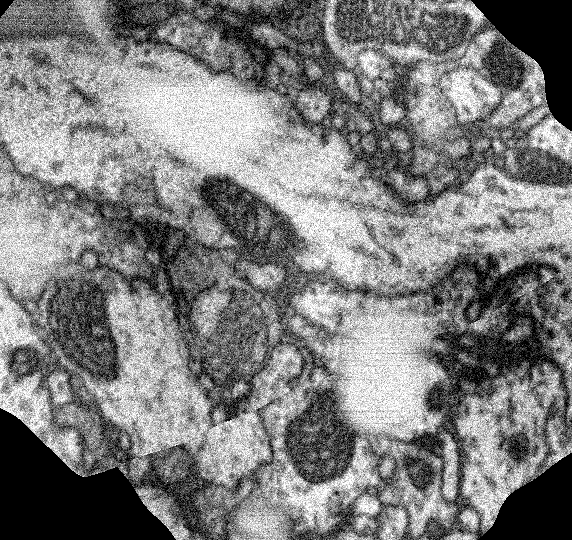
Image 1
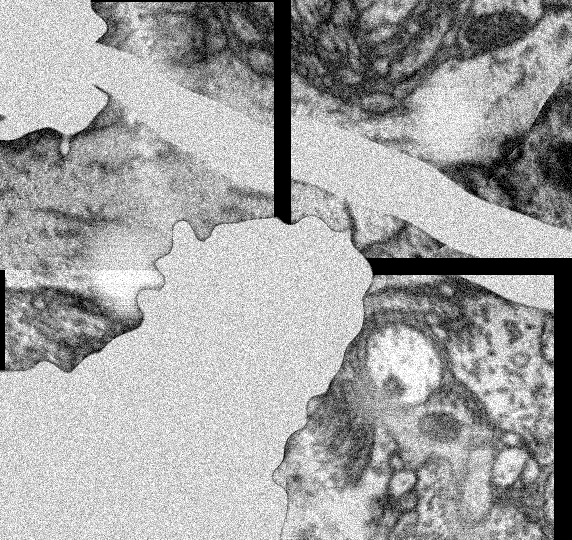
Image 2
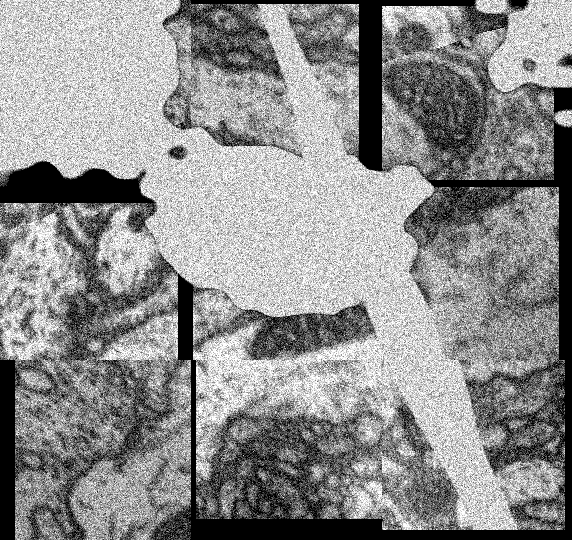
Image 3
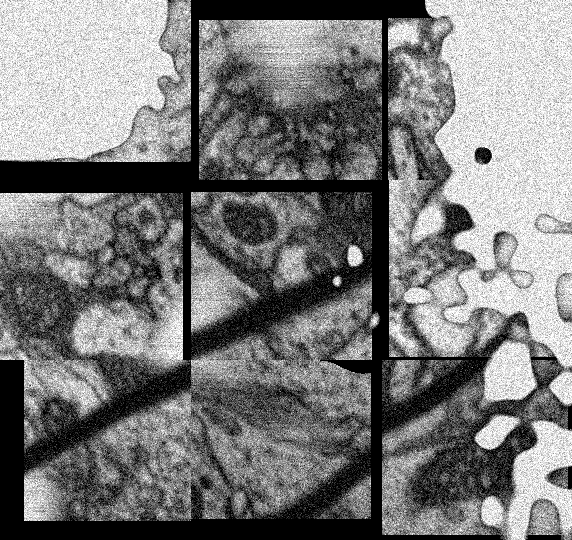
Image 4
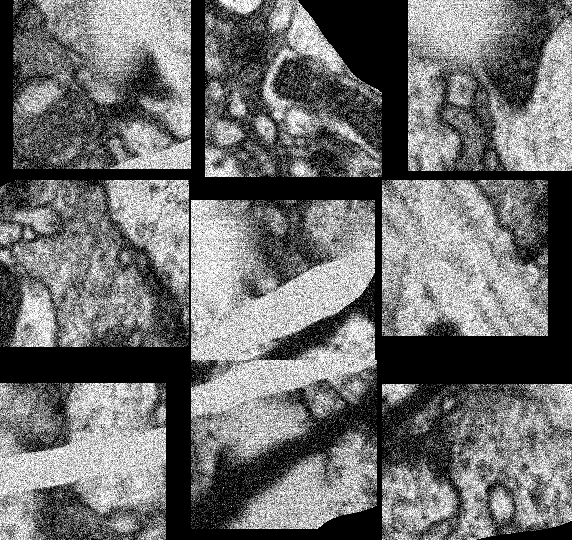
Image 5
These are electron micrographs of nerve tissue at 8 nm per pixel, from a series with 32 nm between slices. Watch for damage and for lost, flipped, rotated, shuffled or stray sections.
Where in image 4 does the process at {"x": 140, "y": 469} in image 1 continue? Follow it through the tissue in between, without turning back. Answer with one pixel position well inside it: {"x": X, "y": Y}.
{"x": 289, "y": 404}

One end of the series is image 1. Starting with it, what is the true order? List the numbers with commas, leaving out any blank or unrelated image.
1, 5, 3, 2, 4

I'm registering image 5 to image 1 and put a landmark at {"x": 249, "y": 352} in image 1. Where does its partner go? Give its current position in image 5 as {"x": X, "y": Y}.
{"x": 61, "y": 146}

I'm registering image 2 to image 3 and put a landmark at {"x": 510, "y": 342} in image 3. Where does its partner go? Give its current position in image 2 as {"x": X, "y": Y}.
{"x": 91, "y": 191}

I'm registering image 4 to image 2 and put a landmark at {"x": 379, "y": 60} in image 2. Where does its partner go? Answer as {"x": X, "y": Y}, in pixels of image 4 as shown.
{"x": 260, "y": 130}

